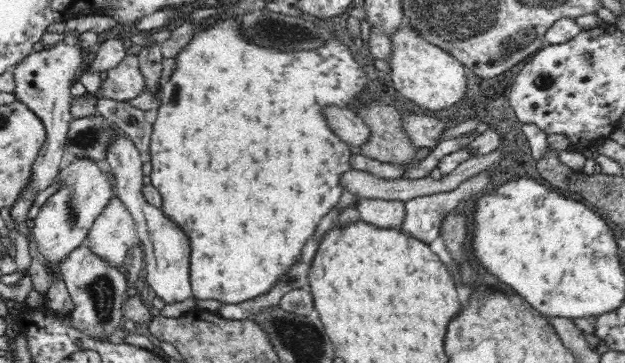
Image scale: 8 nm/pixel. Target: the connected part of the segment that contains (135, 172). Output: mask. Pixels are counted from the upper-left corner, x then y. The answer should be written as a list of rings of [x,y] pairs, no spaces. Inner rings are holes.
[[[111,123],[112,138],[107,147],[106,160],[110,164],[111,174],[115,178],[114,196],[118,197],[132,215],[136,236],[140,240],[143,260],[146,263],[146,285],[154,290],[156,297],[161,298],[166,304],[182,302],[193,296],[190,282],[190,253],[191,244],[182,228],[178,227],[170,217],[166,217],[161,208],[154,206],[146,200],[142,187],[144,173],[142,173],[141,153],[136,148],[130,137],[119,131]]]

